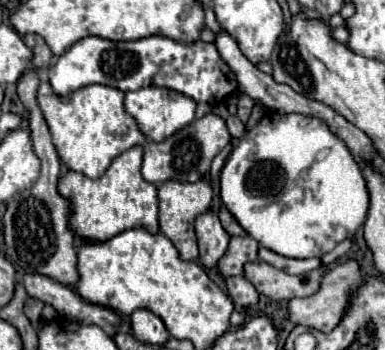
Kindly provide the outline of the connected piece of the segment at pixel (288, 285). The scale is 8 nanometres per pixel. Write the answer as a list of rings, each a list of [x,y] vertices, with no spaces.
[[[263,261],[247,263],[245,267],[245,277],[255,285],[261,295],[273,301],[289,301],[295,297],[313,295],[315,291],[319,291],[319,283],[325,273],[325,265],[319,265],[315,271],[309,271],[305,275],[289,275]]]

